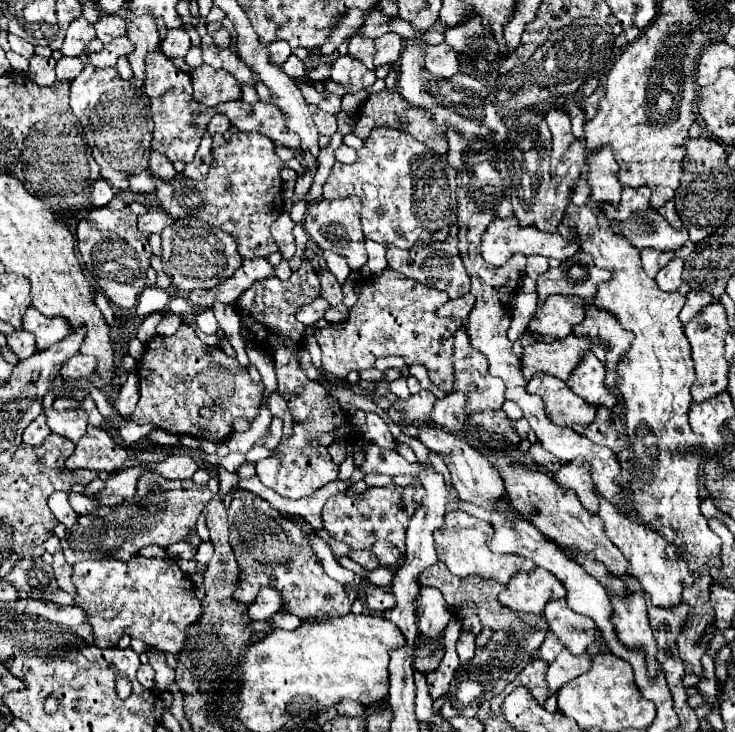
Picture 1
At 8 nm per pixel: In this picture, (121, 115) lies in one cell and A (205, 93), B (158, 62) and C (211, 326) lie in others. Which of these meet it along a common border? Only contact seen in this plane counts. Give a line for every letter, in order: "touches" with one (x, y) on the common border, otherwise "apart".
A: apart
B: touches (150, 115)
C: apart

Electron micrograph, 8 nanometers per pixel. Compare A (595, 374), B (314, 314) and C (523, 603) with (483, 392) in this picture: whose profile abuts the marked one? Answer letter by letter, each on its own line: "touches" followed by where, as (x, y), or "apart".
A: apart
B: apart
C: apart

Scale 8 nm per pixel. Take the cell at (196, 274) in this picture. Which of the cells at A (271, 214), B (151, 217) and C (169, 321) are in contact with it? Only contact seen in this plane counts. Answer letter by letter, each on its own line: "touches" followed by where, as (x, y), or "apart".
A: touches (215, 227)
B: touches (167, 226)
C: apart

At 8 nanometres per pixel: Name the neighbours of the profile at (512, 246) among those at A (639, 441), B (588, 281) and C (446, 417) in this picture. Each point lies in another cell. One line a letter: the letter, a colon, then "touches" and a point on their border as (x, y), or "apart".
A: touches (570, 238)
B: touches (571, 256)
C: apart

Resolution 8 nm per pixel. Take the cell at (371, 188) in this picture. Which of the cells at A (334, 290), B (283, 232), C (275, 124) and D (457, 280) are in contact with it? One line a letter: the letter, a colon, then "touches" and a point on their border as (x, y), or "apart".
A: apart
B: apart
C: apart
D: touches (420, 243)

